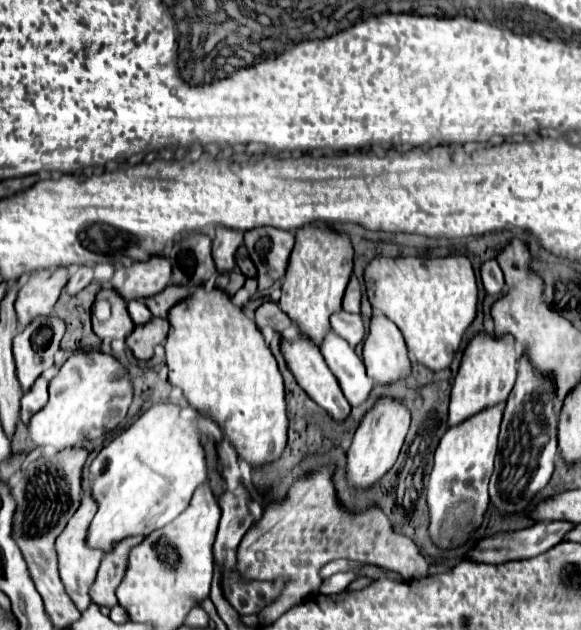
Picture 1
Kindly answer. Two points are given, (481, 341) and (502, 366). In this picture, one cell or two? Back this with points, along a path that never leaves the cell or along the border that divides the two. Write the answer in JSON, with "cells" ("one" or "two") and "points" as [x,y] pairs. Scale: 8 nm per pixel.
{"cells":"one","points":[[492,354]]}

